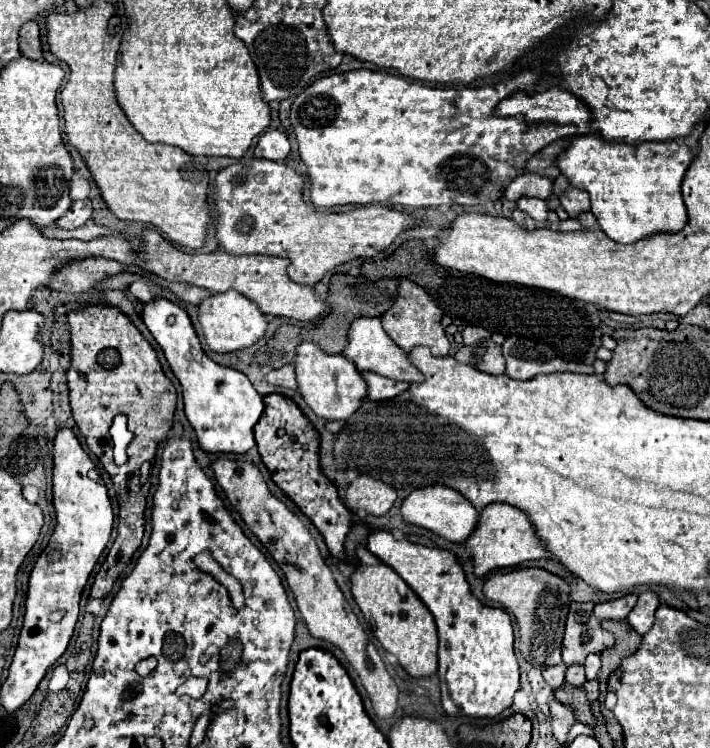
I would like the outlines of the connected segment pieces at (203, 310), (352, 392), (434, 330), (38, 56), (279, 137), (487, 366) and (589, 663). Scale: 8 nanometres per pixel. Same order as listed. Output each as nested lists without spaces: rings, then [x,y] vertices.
[[[237,291],[227,293],[213,293],[205,297],[199,303],[199,323],[203,329],[203,335],[207,339],[207,347],[215,353],[231,353],[245,347],[251,347],[257,339],[265,335],[267,329],[267,317],[251,303],[247,297],[243,297]]]
[[[301,343],[297,347],[293,365],[297,375],[297,391],[317,417],[323,417],[327,421],[347,419],[359,409],[363,397],[367,395],[365,381],[361,379],[355,365],[341,355],[327,355],[315,343]]]
[[[399,279],[395,303],[391,305],[391,309],[387,309],[381,315],[381,323],[383,323],[385,333],[403,351],[409,351],[415,345],[427,345],[435,357],[445,357],[445,355],[449,355],[451,345],[449,345],[449,341],[445,337],[445,331],[441,327],[441,315],[443,315],[441,309],[429,299],[429,295],[419,285],[415,285],[409,279]]]
[[[31,21],[31,23],[23,25],[23,29],[19,31],[19,45],[21,45],[21,53],[25,57],[35,59],[35,61],[43,61],[41,33],[39,33],[37,21]]]
[[[271,129],[271,131],[265,131],[257,145],[255,145],[255,151],[253,155],[259,157],[259,159],[269,159],[269,161],[283,161],[287,155],[289,155],[289,141],[287,141],[287,135],[283,131],[277,131],[277,129]]]
[[[483,339],[475,345],[469,347],[461,347],[455,353],[455,359],[459,363],[471,365],[483,373],[491,373],[491,375],[501,375],[505,371],[505,359],[501,353],[501,347],[495,345],[491,339]]]
[[[591,653],[591,655],[587,657],[587,661],[585,661],[587,679],[595,679],[597,673],[599,673],[599,667],[601,667],[601,663],[599,663],[599,655],[597,655],[597,653]]]

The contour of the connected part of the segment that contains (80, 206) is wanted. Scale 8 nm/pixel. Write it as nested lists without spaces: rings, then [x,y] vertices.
[[[83,199],[83,201],[75,201],[71,205],[71,211],[67,211],[67,215],[63,215],[63,219],[59,219],[59,227],[63,229],[77,229],[83,227],[93,213],[93,205],[91,199]]]

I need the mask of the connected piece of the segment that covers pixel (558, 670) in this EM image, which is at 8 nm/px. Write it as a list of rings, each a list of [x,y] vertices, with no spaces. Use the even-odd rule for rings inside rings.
[[[561,663],[561,665],[555,665],[555,667],[551,667],[551,669],[545,669],[543,671],[543,679],[553,687],[553,689],[557,689],[559,685],[563,685],[565,683],[565,665]]]

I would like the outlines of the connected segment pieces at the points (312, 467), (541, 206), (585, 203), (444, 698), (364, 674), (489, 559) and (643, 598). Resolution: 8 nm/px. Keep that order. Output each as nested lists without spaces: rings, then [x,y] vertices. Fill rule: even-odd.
[[[273,393],[263,397],[263,401],[265,411],[253,429],[261,461],[271,473],[275,485],[311,519],[311,523],[323,535],[329,553],[337,559],[345,559],[345,541],[353,527],[353,513],[339,499],[335,485],[321,473],[319,433],[289,397]],[[279,429],[285,429],[285,435],[279,435]]]
[[[523,197],[517,201],[517,209],[521,209],[523,213],[527,213],[529,217],[533,217],[535,221],[545,223],[547,221],[547,205],[543,199],[537,197]]]
[[[567,187],[565,193],[559,197],[561,207],[567,211],[567,215],[571,219],[577,219],[577,215],[589,211],[589,199],[585,191],[579,191],[575,187]]]
[[[369,529],[367,551],[389,565],[425,603],[433,613],[439,631],[439,681],[441,681],[441,705],[447,715],[467,715],[475,719],[493,719],[501,715],[513,703],[513,695],[519,689],[519,665],[513,649],[513,625],[511,617],[503,609],[481,605],[465,579],[465,573],[457,559],[449,551],[415,545],[411,541],[395,539],[385,529]]]
[[[217,459],[213,463],[213,471],[217,483],[225,491],[227,501],[233,505],[235,511],[239,511],[249,531],[257,535],[257,539],[265,545],[265,549],[271,553],[275,563],[281,567],[311,637],[323,639],[339,647],[345,653],[347,661],[353,665],[353,669],[359,673],[369,693],[369,699],[373,703],[375,715],[385,721],[393,719],[397,711],[397,685],[387,673],[375,645],[367,639],[365,631],[361,629],[359,619],[353,613],[351,605],[345,601],[341,589],[337,587],[333,573],[323,561],[319,547],[315,545],[307,527],[277,497],[271,495],[263,475],[255,465],[247,461],[235,461],[235,459]]]
[[[489,503],[481,513],[479,513],[479,523],[475,525],[473,533],[467,537],[467,547],[469,555],[475,565],[475,575],[485,577],[493,569],[501,567],[515,567],[531,559],[543,559],[545,547],[543,543],[535,537],[533,527],[529,525],[529,519],[521,515],[519,509],[505,505],[505,503]]]
[[[651,591],[641,593],[639,599],[637,599],[637,605],[633,607],[633,611],[631,611],[629,617],[627,617],[629,625],[631,625],[639,635],[645,635],[645,633],[651,629],[653,621],[655,621],[655,609],[657,609],[657,607],[659,607],[659,599],[657,599],[655,593],[651,593]]]

